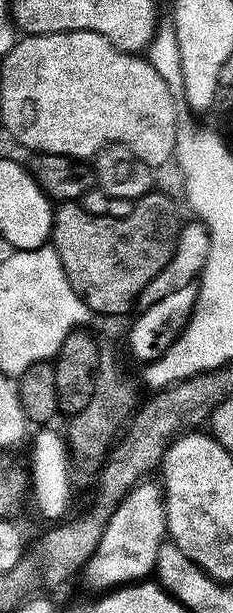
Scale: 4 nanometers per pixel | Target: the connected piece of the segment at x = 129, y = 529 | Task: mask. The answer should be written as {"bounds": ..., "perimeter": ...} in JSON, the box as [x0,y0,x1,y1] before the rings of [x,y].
{"bounds":[83,480,166,592],"perimeter":[[[146,480],[133,486],[129,495],[107,520],[107,528],[83,567],[85,582],[93,592],[108,592],[118,586],[128,586],[148,579],[157,569],[161,543],[166,541],[165,496],[156,481]]]}

